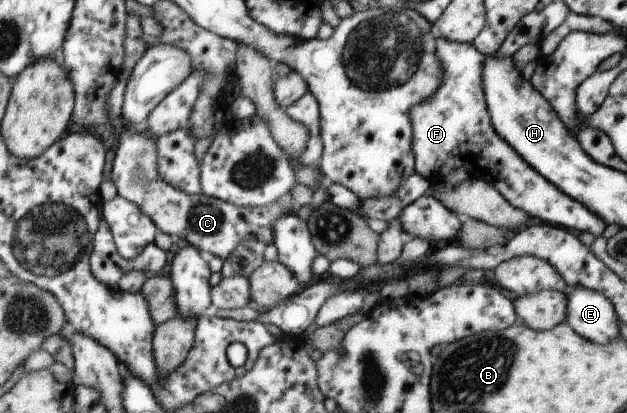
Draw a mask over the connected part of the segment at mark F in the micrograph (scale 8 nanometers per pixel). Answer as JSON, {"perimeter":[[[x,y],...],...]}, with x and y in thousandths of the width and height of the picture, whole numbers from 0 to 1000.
{"perimeter":[[[694,82],[692,121],[703,143],[705,199],[686,237],[667,247],[652,276],[659,315],[660,419],[689,446],[707,438],[718,412],[740,407],[746,433],[783,446],[817,504],[834,508],[850,535],[957,571],[963,562],[963,538],[842,407],[842,395],[785,310],[780,274],[766,266],[766,242],[770,242],[766,199],[769,133],[753,104],[718,102]]]}

